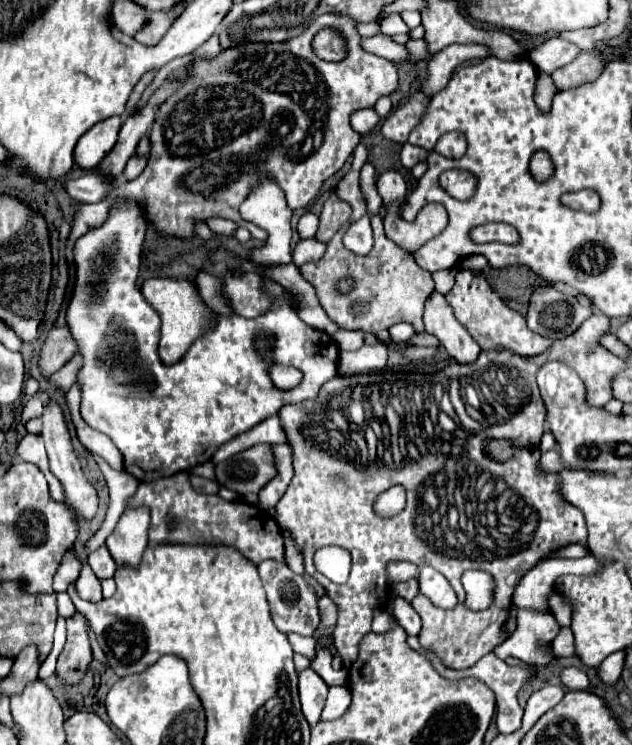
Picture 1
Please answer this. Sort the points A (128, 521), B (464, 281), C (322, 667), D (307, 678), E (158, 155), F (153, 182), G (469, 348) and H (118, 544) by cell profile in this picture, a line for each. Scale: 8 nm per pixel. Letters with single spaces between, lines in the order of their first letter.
A H
B
C
D
E F
G

